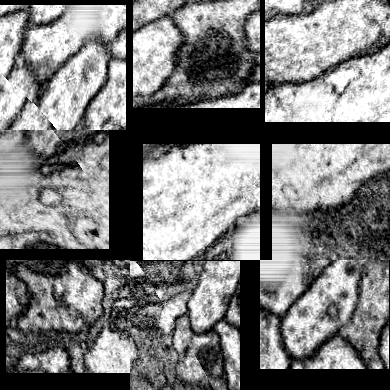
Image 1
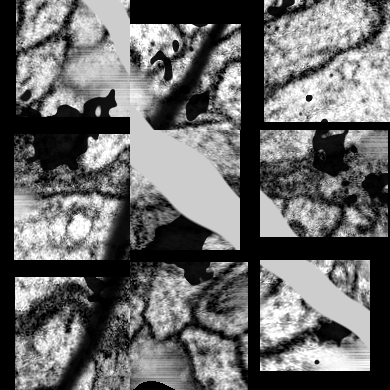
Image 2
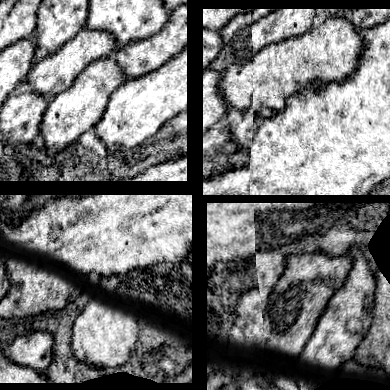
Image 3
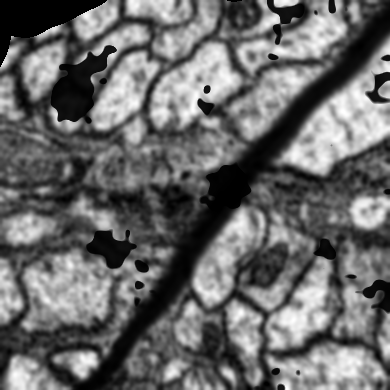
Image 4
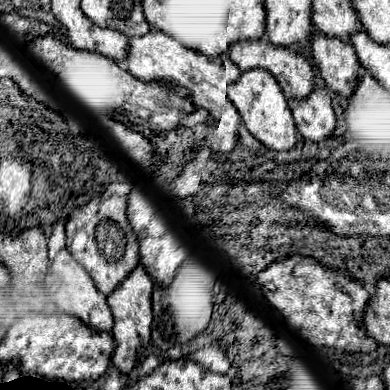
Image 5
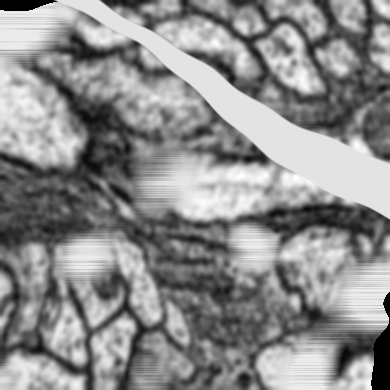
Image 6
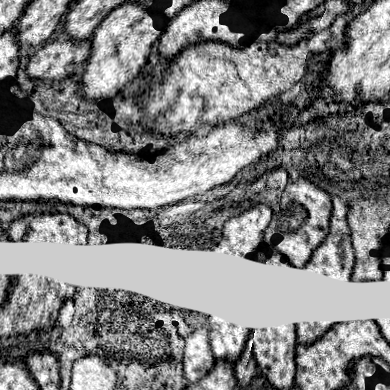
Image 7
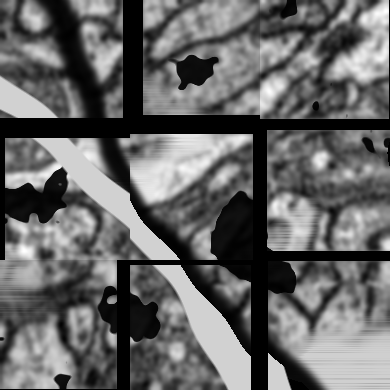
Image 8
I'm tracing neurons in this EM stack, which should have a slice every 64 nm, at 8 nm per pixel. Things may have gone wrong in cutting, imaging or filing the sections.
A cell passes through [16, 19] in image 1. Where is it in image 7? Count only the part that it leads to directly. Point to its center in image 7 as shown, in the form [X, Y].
[44, 14]

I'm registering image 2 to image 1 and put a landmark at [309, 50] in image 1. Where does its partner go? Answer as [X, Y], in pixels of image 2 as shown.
[306, 44]

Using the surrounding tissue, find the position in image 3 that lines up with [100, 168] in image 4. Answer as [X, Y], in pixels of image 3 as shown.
[60, 175]

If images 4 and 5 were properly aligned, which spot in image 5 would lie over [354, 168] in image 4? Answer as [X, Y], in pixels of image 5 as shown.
[44, 125]

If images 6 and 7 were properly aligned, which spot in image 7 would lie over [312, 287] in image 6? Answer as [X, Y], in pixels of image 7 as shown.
[52, 307]

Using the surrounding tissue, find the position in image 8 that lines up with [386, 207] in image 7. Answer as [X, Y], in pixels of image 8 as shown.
[376, 224]

